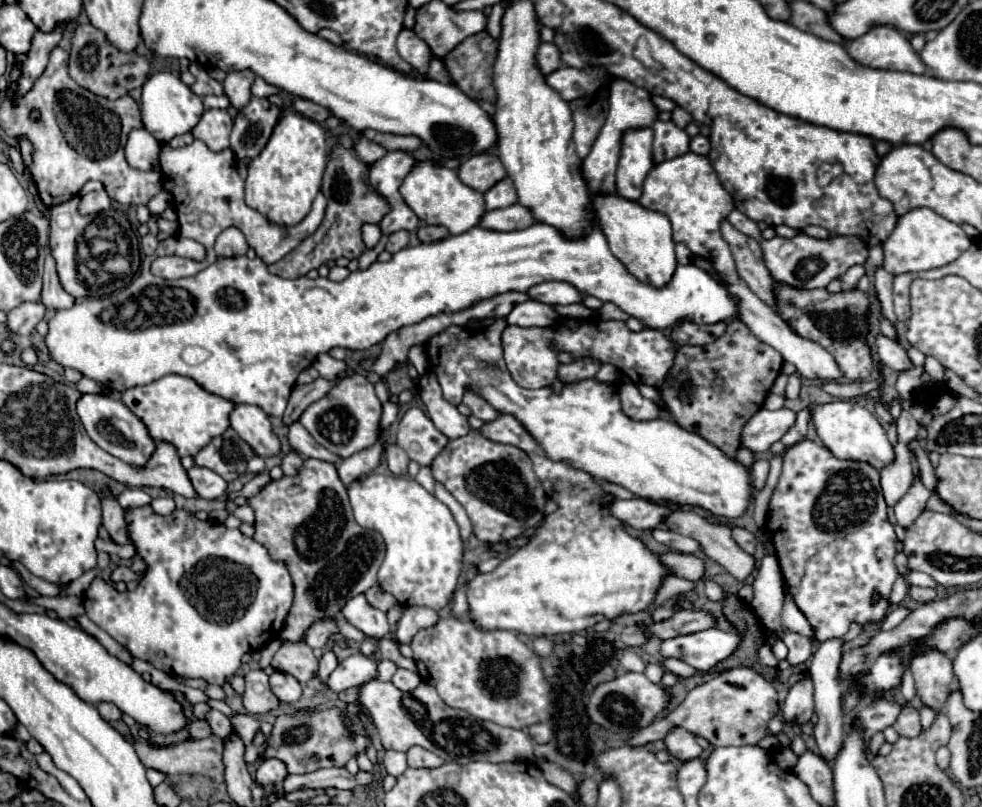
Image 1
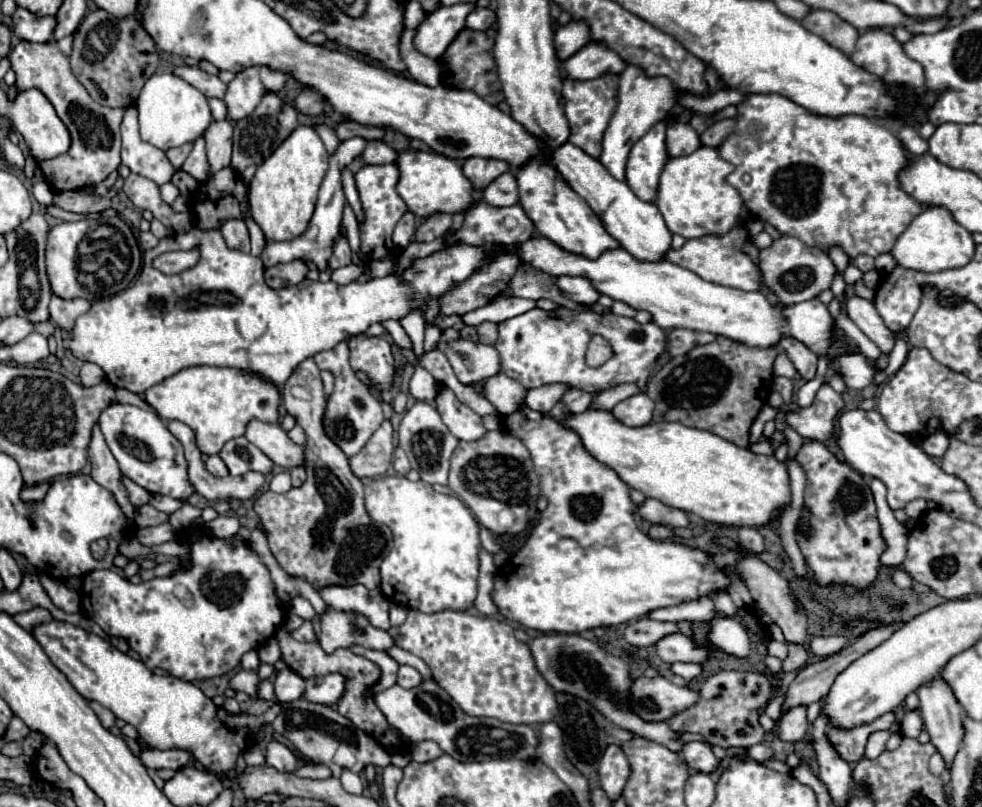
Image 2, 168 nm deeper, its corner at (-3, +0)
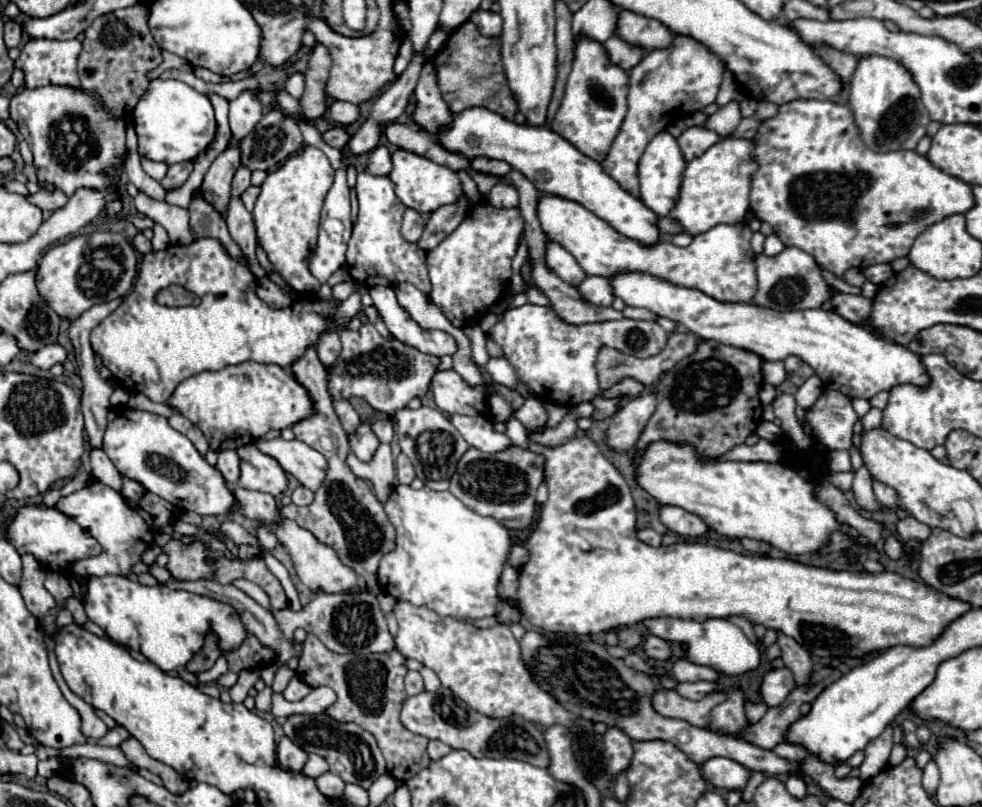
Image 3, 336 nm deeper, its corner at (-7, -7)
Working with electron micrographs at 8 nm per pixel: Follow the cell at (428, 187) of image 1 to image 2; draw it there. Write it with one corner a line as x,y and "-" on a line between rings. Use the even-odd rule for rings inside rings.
403,151
397,155
399,183
397,193
407,203
407,209
417,217
429,217
433,213
459,213
473,205
473,185
461,171
461,165
443,155
431,155
425,151

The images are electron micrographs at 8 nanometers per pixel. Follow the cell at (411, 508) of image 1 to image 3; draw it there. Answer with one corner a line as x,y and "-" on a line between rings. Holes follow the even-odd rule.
399,484
385,502
385,514
397,532
395,550
385,554
379,564
379,586
385,594
415,606
425,606
439,616
453,616
459,620
495,616
497,582
511,548
507,528
503,528
495,518
475,514
451,492
437,492
427,486
413,490
411,486

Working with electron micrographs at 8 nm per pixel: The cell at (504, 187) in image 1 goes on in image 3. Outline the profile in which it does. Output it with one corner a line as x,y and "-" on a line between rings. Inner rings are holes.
497,182
489,194
487,200
495,206
495,208
517,208
519,206
519,192
515,192
515,188
511,184
505,182

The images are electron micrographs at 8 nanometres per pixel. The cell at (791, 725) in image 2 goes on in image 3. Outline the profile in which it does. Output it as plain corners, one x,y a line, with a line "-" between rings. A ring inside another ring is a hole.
781,742
781,744
777,744
775,748
773,748
773,752
775,754
779,754
781,758
787,758
787,760
797,760
797,762
801,762
803,758
807,758
807,750
801,746
801,744
793,744
793,742

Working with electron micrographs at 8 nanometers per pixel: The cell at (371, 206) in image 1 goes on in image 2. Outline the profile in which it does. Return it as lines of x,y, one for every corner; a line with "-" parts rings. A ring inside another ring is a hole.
301,259
265,269
265,281
267,285
271,285
271,289
283,289
283,287
297,285
305,279
305,275
307,275
307,265

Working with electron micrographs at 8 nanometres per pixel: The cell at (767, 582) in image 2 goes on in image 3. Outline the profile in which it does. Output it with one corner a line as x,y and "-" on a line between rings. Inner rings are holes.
777,632
777,636
779,636
777,644
779,644
781,652
783,652
781,658
783,658
785,666
791,668
791,672
793,672
797,684
805,684
805,682
809,680
811,666
813,666
809,652
807,652
799,642
795,642
793,638
789,638
787,634

